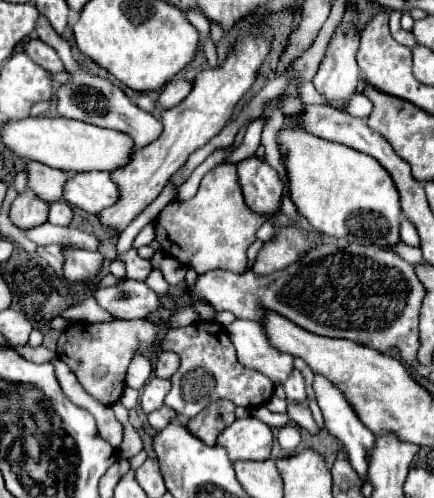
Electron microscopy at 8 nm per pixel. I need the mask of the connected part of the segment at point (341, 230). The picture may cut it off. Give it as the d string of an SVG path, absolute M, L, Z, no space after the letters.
M305 130L279 132L279 144L283 154L287 154L283 160L289 174L291 200L297 212L305 216L317 232L355 244L375 244L379 248L393 248L401 242L399 190L391 174L387 174L375 158L349 146L321 140Z

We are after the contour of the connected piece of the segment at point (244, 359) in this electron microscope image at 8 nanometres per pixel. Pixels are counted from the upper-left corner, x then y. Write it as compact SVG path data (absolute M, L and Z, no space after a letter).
M235 320L227 326L227 332L241 364L259 370L271 378L273 384L283 384L289 378L293 356L275 350L263 332L263 326L253 320Z

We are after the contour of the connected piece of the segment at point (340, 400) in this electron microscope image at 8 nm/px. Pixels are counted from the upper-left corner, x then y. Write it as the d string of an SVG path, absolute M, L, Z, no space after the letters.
M315 374L315 378L313 378L313 390L315 390L315 396L317 396L319 408L323 412L323 420L325 420L327 430L331 430L331 434L341 440L343 450L347 452L347 458L351 460L353 468L363 478L367 478L367 462L369 462L369 454L371 454L371 446L373 446L373 434L371 434L371 430L367 430L367 426L355 414L353 406L347 402L343 390L339 390L335 384L331 384L331 380L327 380L321 374Z

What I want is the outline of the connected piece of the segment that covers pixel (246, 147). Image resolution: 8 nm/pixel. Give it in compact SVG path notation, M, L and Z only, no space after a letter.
M259 116L257 120L253 120L249 124L249 128L247 128L247 134L245 134L241 145L223 163L237 164L241 160L253 156L257 152L259 144L261 144L263 124L265 124L265 118L263 116Z

